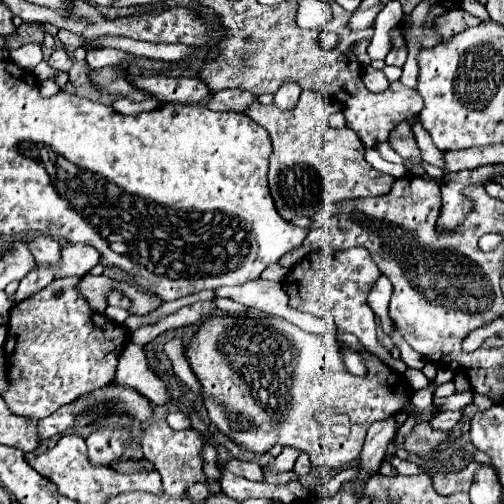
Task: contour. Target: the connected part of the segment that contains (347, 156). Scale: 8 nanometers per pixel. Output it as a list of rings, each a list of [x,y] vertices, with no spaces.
[[[302,91],[298,107],[294,107],[292,111],[280,111],[276,105],[262,105],[258,101],[252,103],[252,107],[248,107],[246,111],[252,121],[262,125],[270,133],[272,155],[268,183],[276,211],[286,221],[292,221],[296,217],[314,217],[320,211],[322,203],[386,195],[396,181],[394,177],[384,175],[366,163],[360,137],[352,129],[344,127],[346,119],[342,113],[330,115],[334,107],[336,105],[328,103],[318,93]]]

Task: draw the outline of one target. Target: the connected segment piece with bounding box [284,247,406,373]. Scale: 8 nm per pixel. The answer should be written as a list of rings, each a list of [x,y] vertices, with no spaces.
[[[332,247],[310,251],[300,263],[296,263],[284,279],[284,291],[288,295],[288,305],[292,309],[310,313],[320,319],[332,319],[338,329],[354,333],[360,343],[374,355],[399,373],[404,373],[406,365],[390,355],[386,347],[380,347],[376,339],[376,315],[368,305],[368,293],[380,277],[380,269],[372,255],[364,247],[336,251]]]

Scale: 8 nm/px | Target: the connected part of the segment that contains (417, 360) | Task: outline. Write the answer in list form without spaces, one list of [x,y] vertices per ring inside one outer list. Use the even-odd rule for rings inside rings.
[[[392,323],[392,333],[390,333],[390,339],[392,339],[392,343],[398,347],[398,351],[400,351],[400,355],[402,355],[402,361],[408,365],[408,367],[416,367],[416,369],[422,369],[424,367],[424,357],[420,355],[420,353],[416,353],[406,341],[404,341],[404,337],[400,335],[400,331],[398,331],[398,327]]]

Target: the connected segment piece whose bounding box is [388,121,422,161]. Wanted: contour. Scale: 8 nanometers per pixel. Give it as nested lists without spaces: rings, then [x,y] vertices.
[[[404,121],[400,127],[396,127],[396,129],[390,133],[388,141],[390,141],[390,145],[400,153],[402,159],[408,159],[408,155],[410,155],[412,159],[422,161],[422,159],[420,159],[420,149],[418,149],[418,145],[416,145],[416,141],[414,141],[414,135],[412,135],[412,129],[410,129],[408,121]]]

